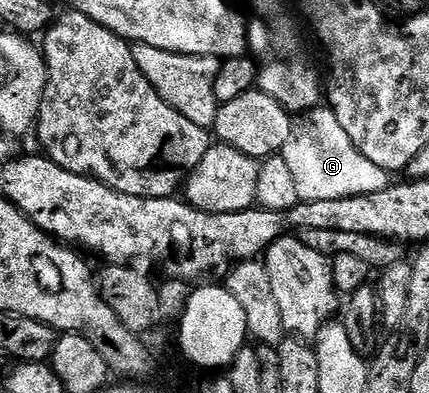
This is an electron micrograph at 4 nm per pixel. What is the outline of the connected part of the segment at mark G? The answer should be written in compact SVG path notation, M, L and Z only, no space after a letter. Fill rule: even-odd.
M317 106L301 119L296 121L283 153L287 167L295 178L299 201L331 202L337 198L375 194L389 187L390 173L384 172L382 168L375 166L375 162L359 154L351 138L347 138L343 126L339 126L339 118L335 118L328 106Z

